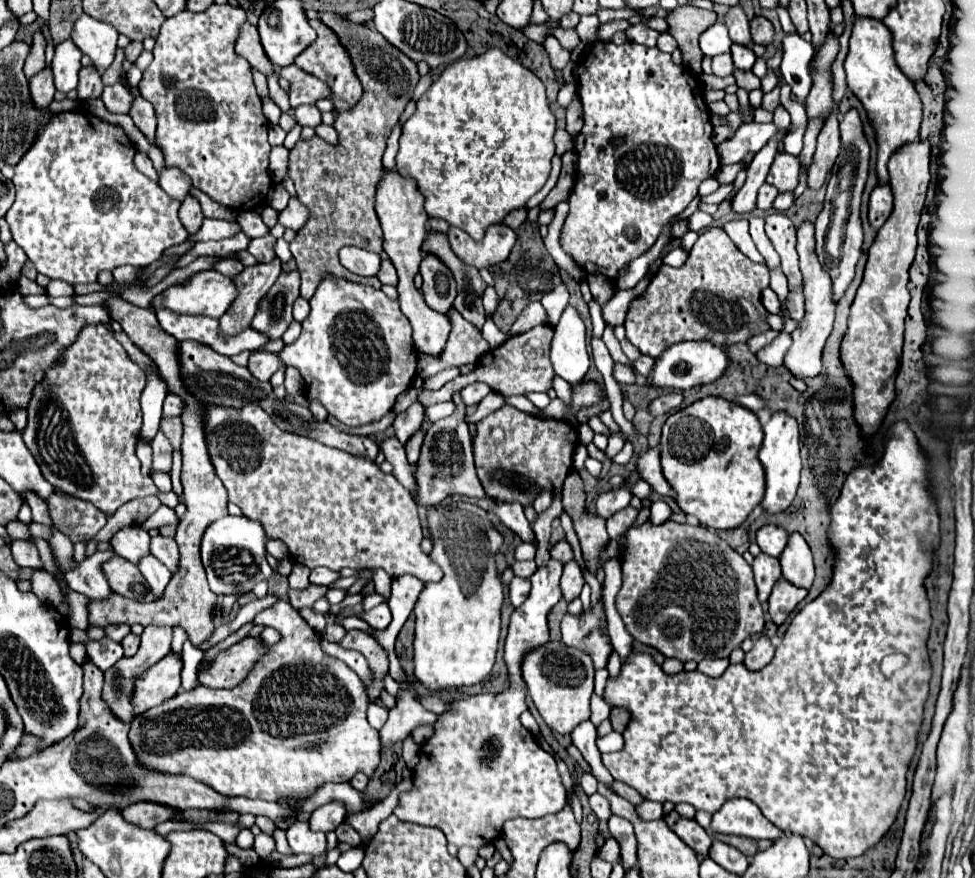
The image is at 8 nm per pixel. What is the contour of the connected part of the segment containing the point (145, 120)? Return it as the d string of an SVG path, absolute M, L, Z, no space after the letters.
M135 97L135 103L133 103L133 107L131 107L131 111L129 111L129 115L131 115L131 119L135 121L135 125L151 139L151 141L155 141L153 137L155 137L155 125L157 125L157 121L155 121L155 109L153 109L153 105L149 105L149 101L145 101L143 97Z

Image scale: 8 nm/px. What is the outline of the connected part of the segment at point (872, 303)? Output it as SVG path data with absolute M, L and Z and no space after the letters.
M931 139L913 141L897 149L889 159L889 187L895 197L895 207L885 225L879 229L875 243L869 249L865 277L851 305L849 329L843 337L841 359L855 383L855 417L863 433L875 433L881 425L889 403L895 397L895 375L903 347L903 321L909 305L909 267L917 249L917 225L925 205L925 195L931 183Z

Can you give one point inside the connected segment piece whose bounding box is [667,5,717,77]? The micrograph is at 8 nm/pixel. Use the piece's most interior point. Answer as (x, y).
(687, 23)

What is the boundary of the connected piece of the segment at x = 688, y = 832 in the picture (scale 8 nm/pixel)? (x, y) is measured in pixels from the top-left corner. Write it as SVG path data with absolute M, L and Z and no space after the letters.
M671 811L671 813L665 817L665 823L667 823L669 829L671 829L681 841L685 841L697 855L709 855L711 835L709 835L695 819L685 819L685 817L677 815L675 811Z

